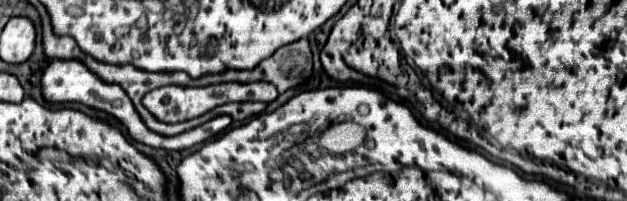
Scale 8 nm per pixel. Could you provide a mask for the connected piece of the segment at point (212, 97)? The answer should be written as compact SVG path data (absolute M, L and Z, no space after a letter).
M253 81L253 83L217 83L207 87L181 87L181 85L165 85L159 89L153 89L145 95L143 105L161 121L165 123L179 123L193 117L199 117L219 105L231 103L231 101L263 101L271 103L279 95L277 87L269 81Z

